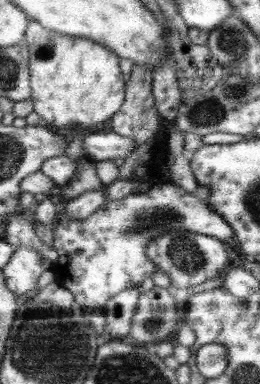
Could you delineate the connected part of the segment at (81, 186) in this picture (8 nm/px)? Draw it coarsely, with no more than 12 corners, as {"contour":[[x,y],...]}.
{"contour":[[95,160],[75,162],[74,177],[59,188],[64,202],[104,185]]}

